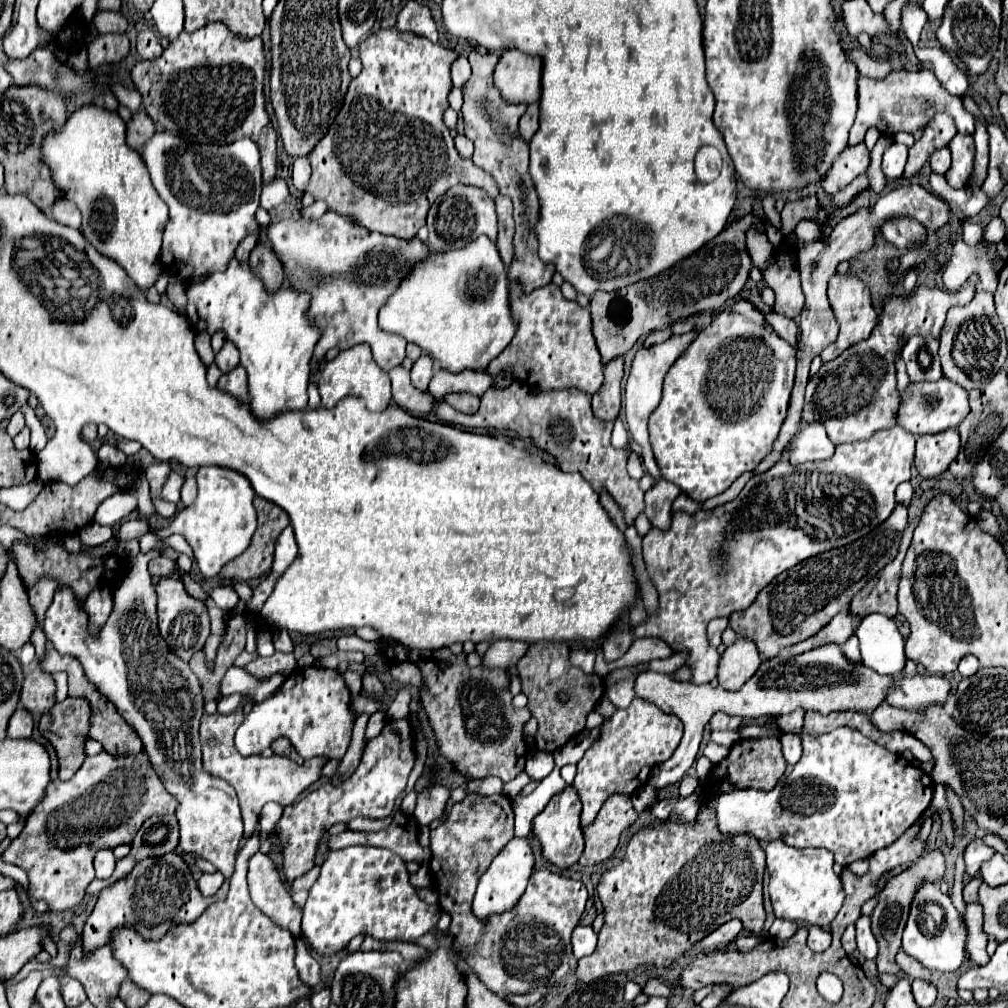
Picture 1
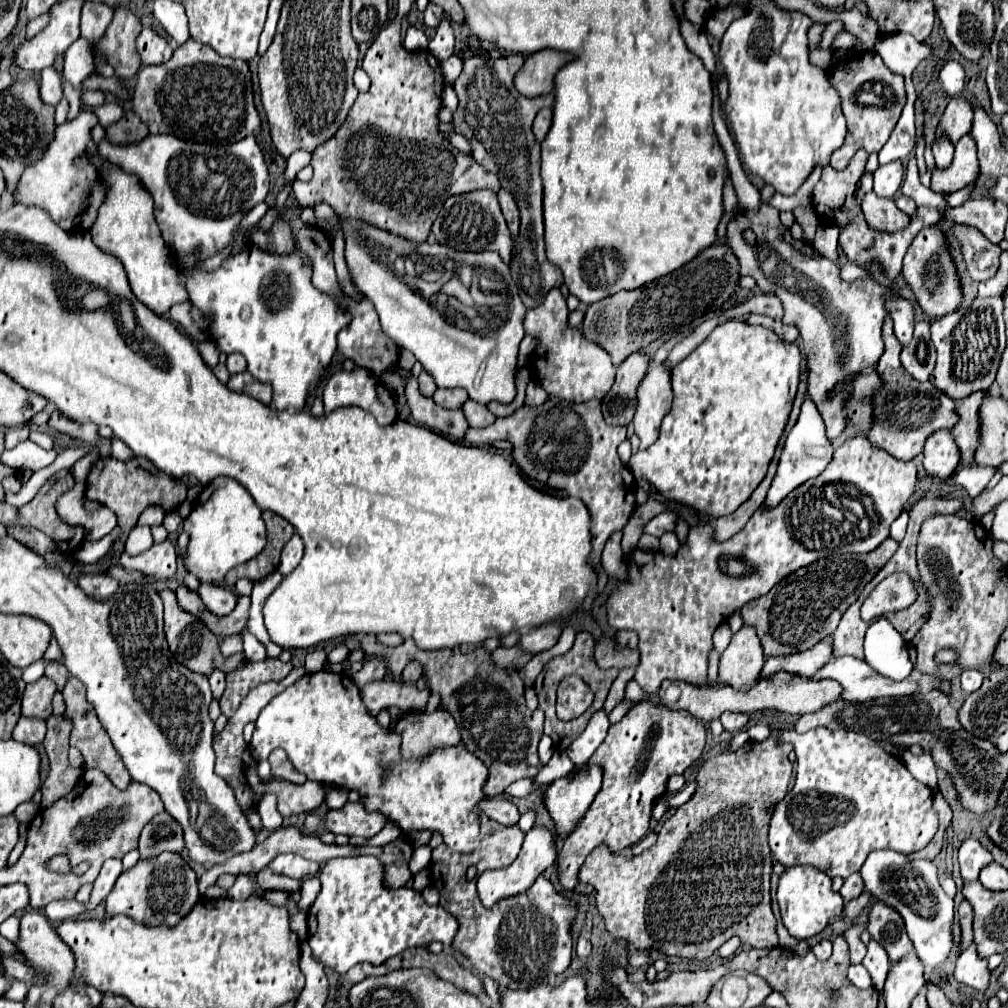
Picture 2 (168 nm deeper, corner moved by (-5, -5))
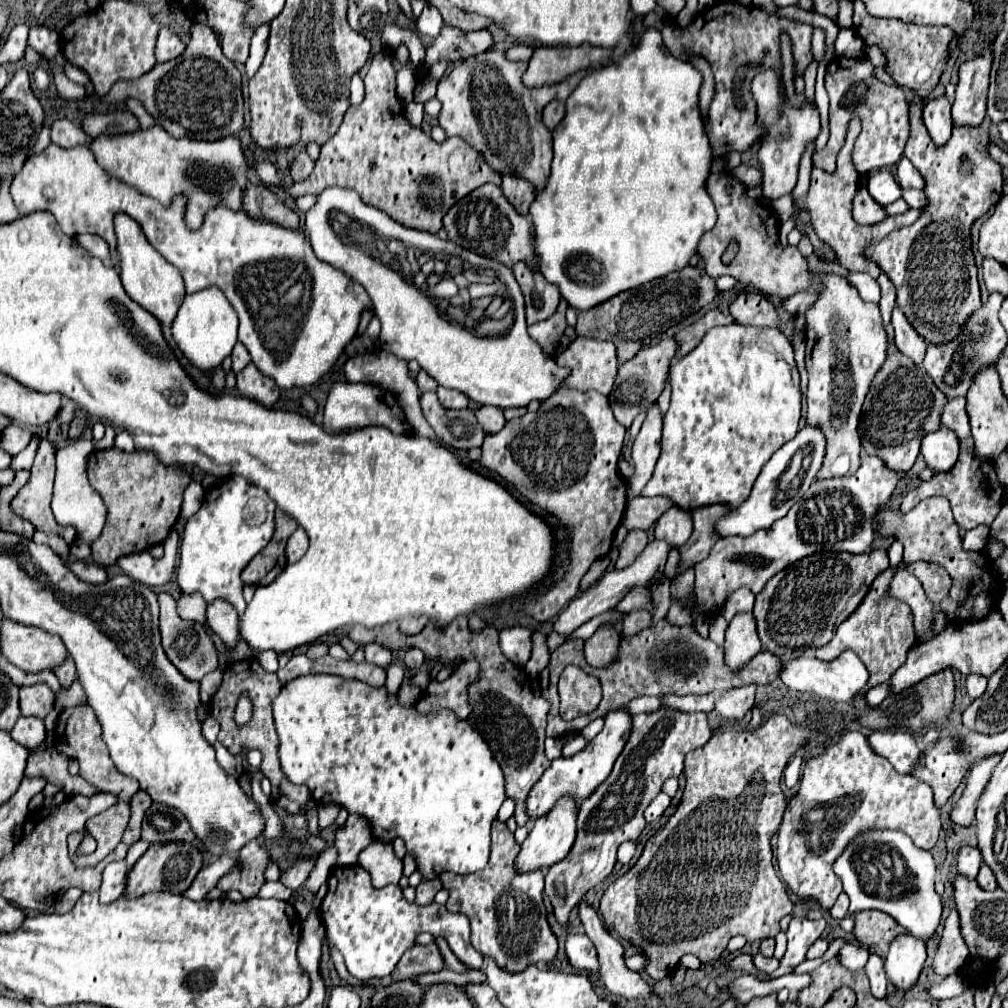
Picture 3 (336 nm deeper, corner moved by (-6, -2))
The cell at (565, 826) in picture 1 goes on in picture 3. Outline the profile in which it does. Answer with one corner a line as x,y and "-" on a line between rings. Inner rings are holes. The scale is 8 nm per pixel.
625,709
609,711
605,715
603,731
595,739
591,739
589,745
581,753
577,753
569,759
565,759
565,757
555,759
551,763
551,767
543,773
543,777
533,785
533,789
529,791
529,795
525,799
525,811
527,811
529,819
539,819
541,815
549,813
561,797
571,797
575,803
581,803
587,797
591,797
591,793
597,789
597,785
601,785
609,777
609,771
613,769
617,755
621,755
621,747
625,745
625,735
629,735
629,719
631,719
631,715

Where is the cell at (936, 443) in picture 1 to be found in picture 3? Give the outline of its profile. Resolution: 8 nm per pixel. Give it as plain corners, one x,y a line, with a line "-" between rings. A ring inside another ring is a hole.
941,427
939,431
925,435
921,443
921,455
925,457
927,467
931,467
935,473
945,473
957,463
959,439
953,431

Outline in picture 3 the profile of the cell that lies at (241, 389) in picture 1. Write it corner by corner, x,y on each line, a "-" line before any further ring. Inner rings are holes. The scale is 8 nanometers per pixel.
249,363
241,373
237,373
237,391
243,397
255,399
267,407
271,407
279,397
279,389
273,383
273,379
261,375
261,371
257,371
253,363

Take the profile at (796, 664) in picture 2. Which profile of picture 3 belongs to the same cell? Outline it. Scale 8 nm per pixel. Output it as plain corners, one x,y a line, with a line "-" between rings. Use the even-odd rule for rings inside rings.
661,619
657,625
647,627
645,631
637,633
633,639
621,639
621,651
617,657
617,663
613,663
607,669
593,669
587,665
583,657
583,639
573,639
569,643
563,643
557,651
551,653
551,661
541,673
541,695
551,701
549,711
549,723
547,723
547,737
561,737
565,733
583,731
595,717
601,717
613,709
621,709
631,699
641,695
705,695
705,693
723,693
735,687
745,685
769,685
773,683
781,673
783,661
769,653
761,651
755,655
755,659
749,663
749,667
741,671
729,671
723,661
723,647
715,645
711,639
703,639
697,631
685,631
685,627
669,627
665,619
-
567,665
577,665
585,673
597,677
603,687
603,699
599,707
589,713
581,715
573,721
563,721
559,717
559,697
557,697
557,681
561,675
561,669

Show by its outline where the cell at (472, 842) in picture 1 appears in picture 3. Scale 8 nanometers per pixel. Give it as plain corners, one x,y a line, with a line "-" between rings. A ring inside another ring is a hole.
499,819
491,827
491,857
485,869
469,875
443,871
439,875
449,891
447,909
463,913
471,921
471,943
485,957
491,957
503,971
525,971
529,965
547,965
557,957
557,937
547,921
543,905
543,873
515,873
513,861
520,851
513,833

